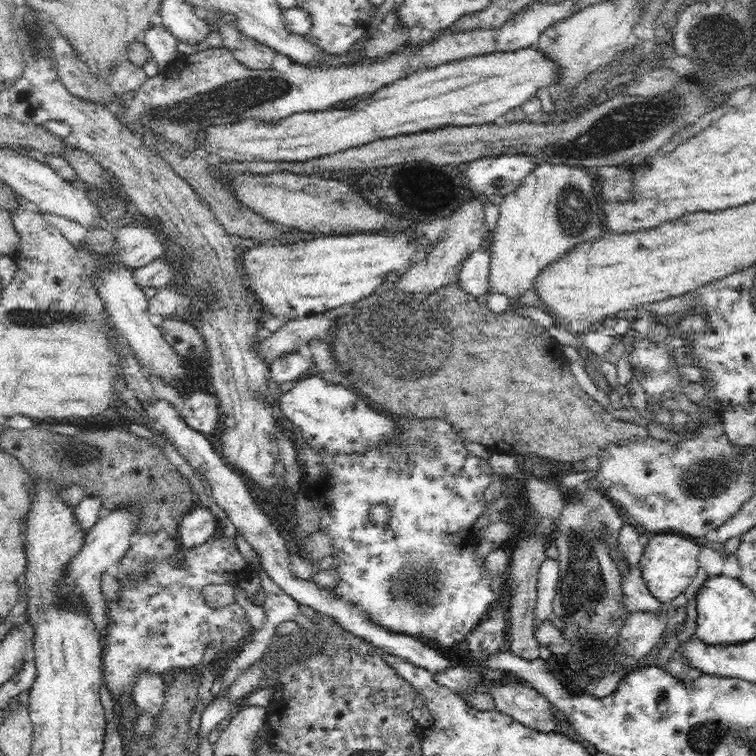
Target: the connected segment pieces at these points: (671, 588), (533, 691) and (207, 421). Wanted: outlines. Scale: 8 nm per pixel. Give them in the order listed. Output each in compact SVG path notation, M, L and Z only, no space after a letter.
M658 533L650 538L650 541L644 547L639 570L642 574L642 580L646 583L652 595L663 604L669 604L684 593L684 590L697 576L701 550L702 548L698 546L696 541L682 538L680 535Z
M496 685L487 690L493 695L495 706L500 712L515 718L520 724L544 734L560 733L554 704L539 688L529 685Z
M196 392L178 410L178 417L188 428L208 436L217 423L218 404L216 396Z

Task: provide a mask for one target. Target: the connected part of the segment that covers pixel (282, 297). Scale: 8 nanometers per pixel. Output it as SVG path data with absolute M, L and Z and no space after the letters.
M354 234L354 236L328 236L318 240L302 240L298 244L262 244L242 254L242 268L246 276L242 276L246 291L252 292L266 310L270 310L278 318L294 320L302 316L322 314L330 308L342 304L354 304L372 294L384 282L384 276L390 270L398 270L410 262L410 256L418 250L431 244L430 240L422 240L416 246L406 248L406 238L400 236L386 236L386 234Z

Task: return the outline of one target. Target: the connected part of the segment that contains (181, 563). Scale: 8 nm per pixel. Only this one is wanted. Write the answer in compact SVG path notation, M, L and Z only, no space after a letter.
M214 539L198 548L181 548L175 559L162 562L156 568L152 568L148 576L135 587L122 588L121 607L111 604L113 625L109 628L105 652L105 666L108 666L107 686L115 703L120 695L132 693L135 675L141 666L142 669L154 673L169 670L173 666L198 669L204 650L211 641L217 643L221 654L239 650L253 630L245 611L237 603L217 611L212 610L203 599L202 589L207 583L237 584L239 580L248 578L250 572L237 546L229 544L226 540Z

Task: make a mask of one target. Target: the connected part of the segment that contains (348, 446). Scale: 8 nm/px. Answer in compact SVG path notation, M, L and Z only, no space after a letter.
M317 373L308 376L308 378L299 379L294 390L289 392L281 392L280 395L272 394L269 390L254 390L254 397L260 403L268 403L270 408L274 404L278 404L280 412L283 416L291 420L295 427L301 431L301 434L306 437L306 440L316 450L327 450L328 452L348 452L348 450L362 450L368 447L372 442L378 442L380 438L388 436L392 432L392 421L390 417L386 417L383 412L380 412L377 407L374 407L369 400L360 394L354 393L350 388L344 388L344 385L335 385L327 383Z

